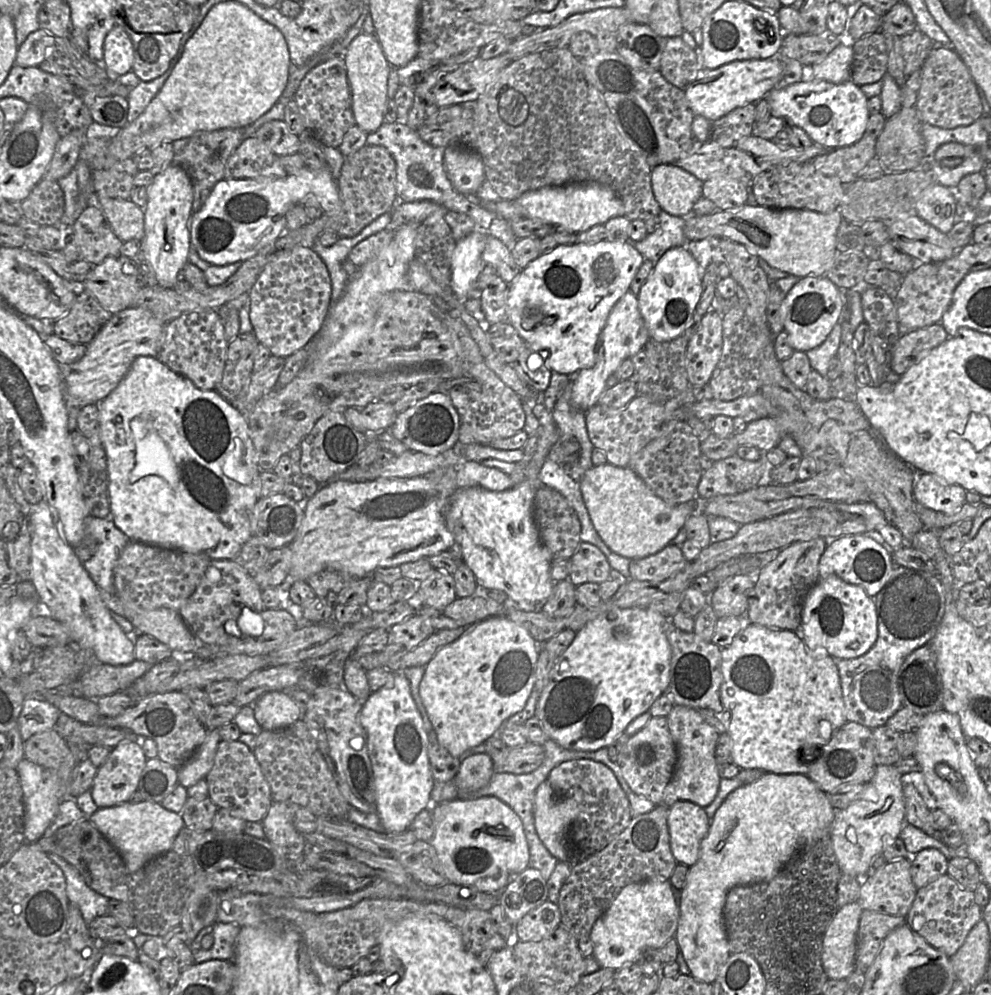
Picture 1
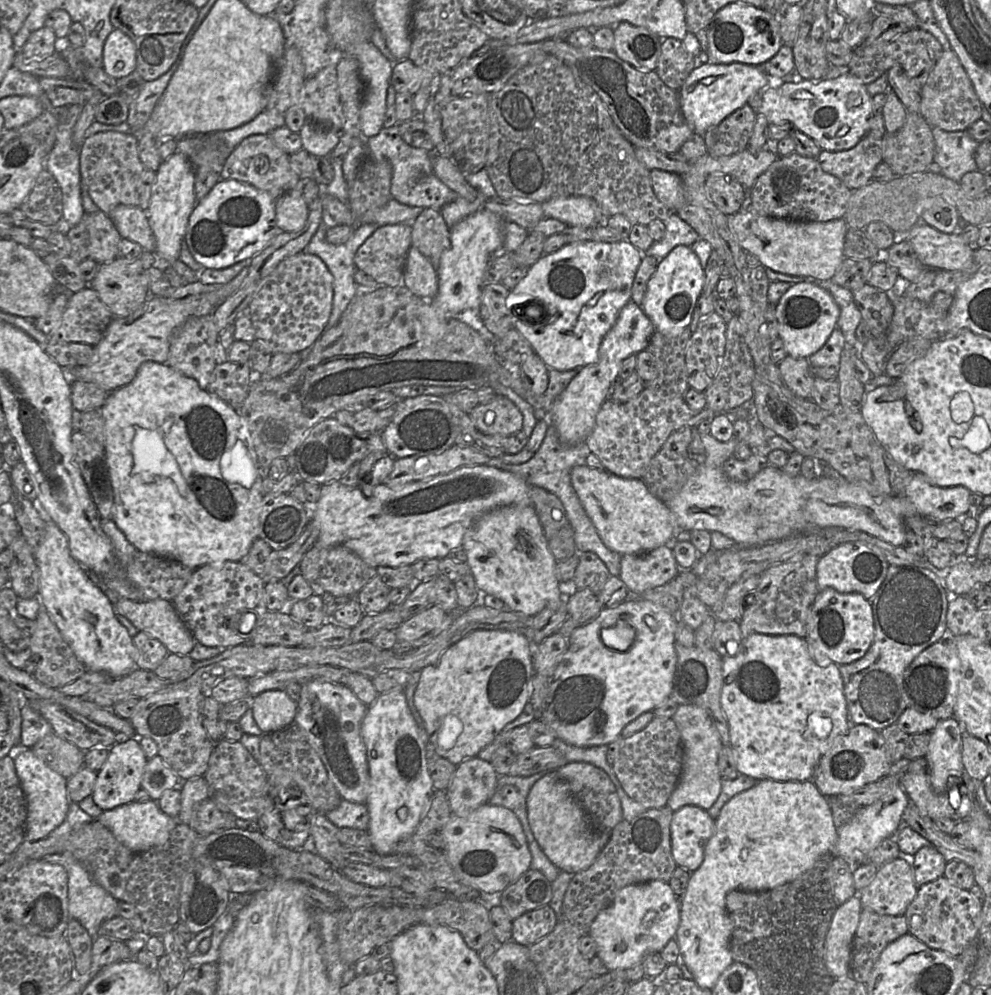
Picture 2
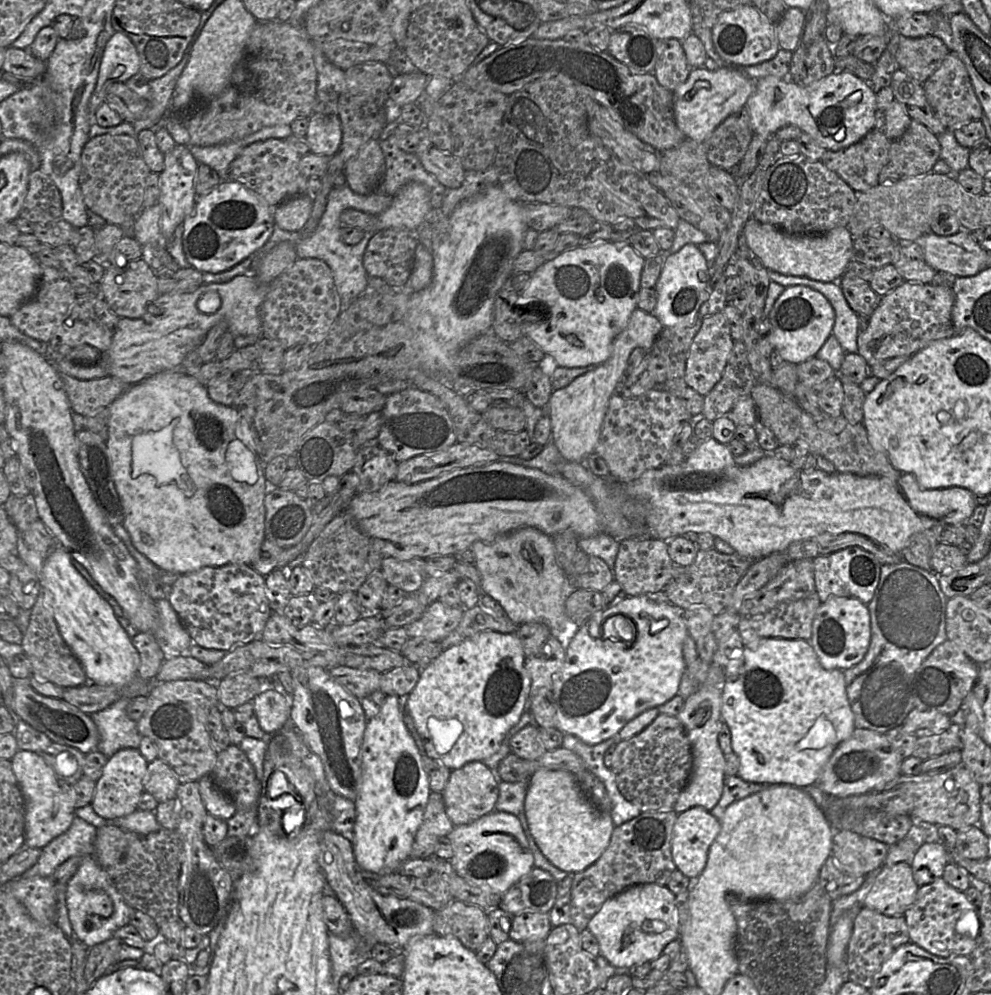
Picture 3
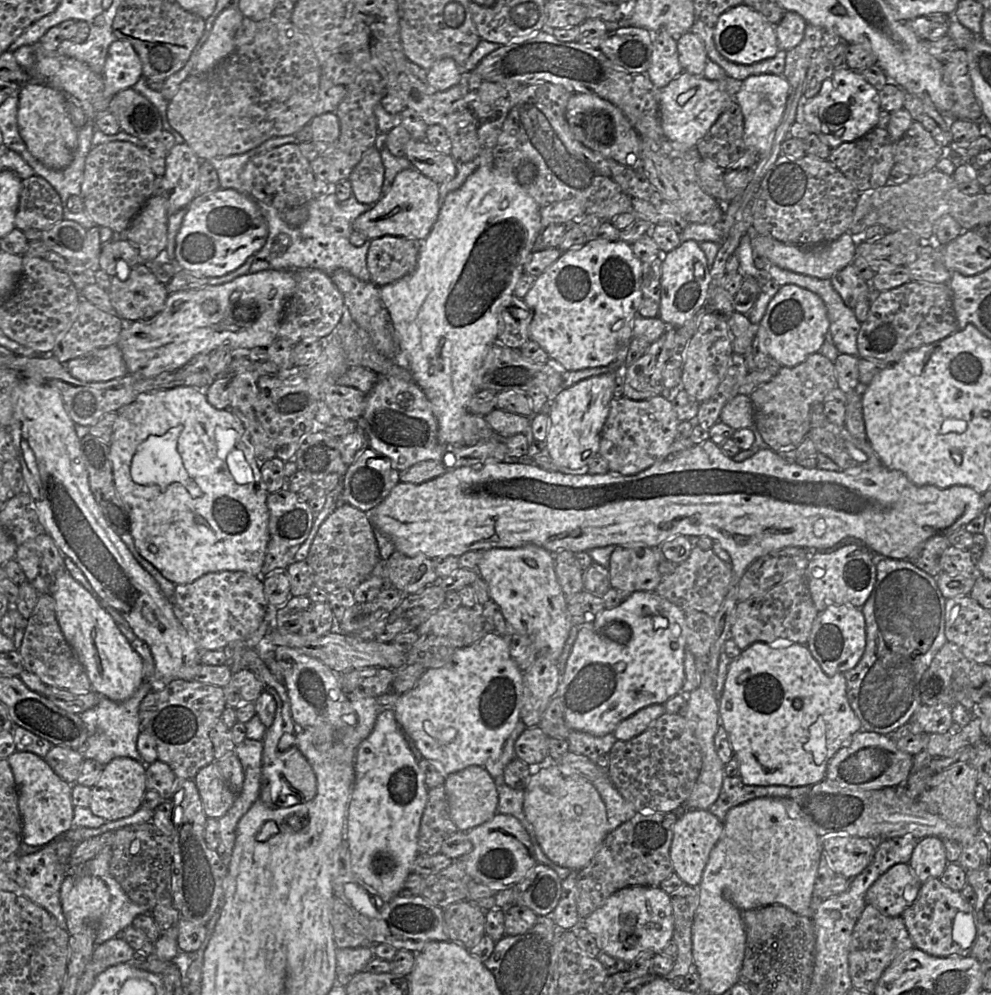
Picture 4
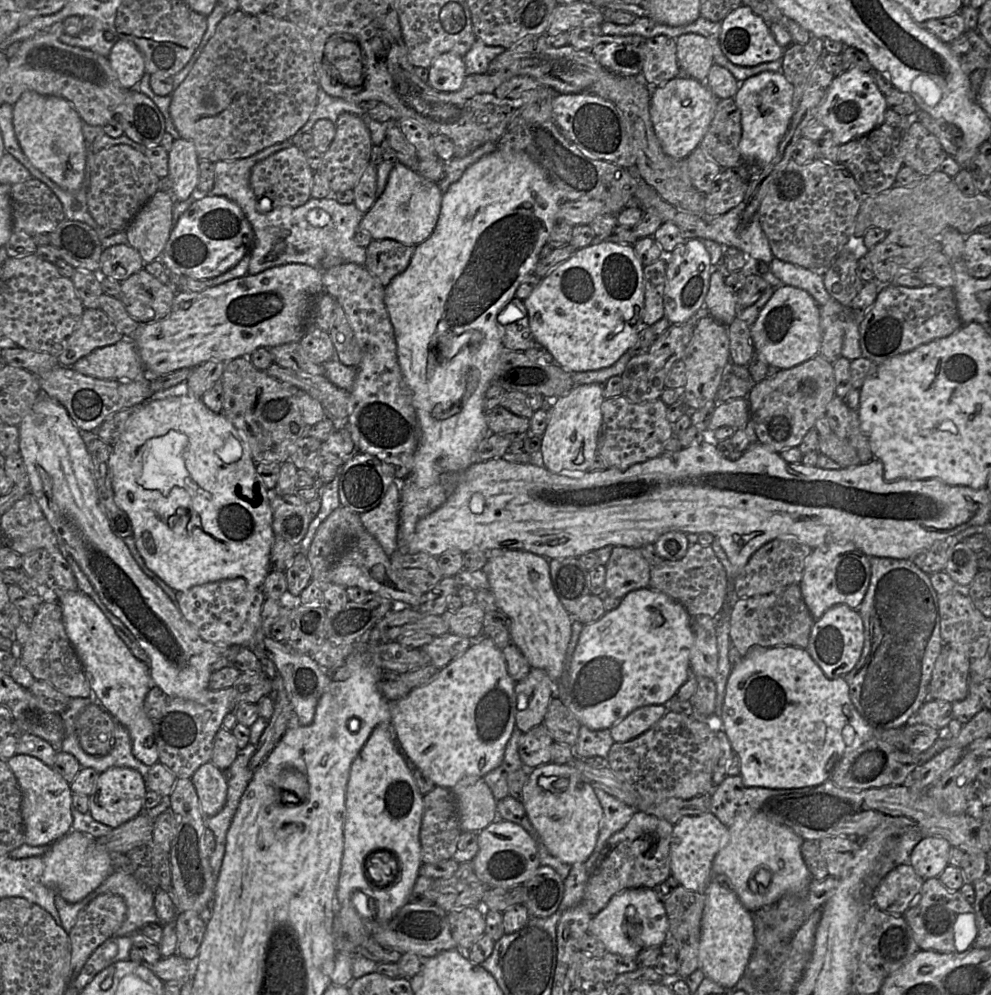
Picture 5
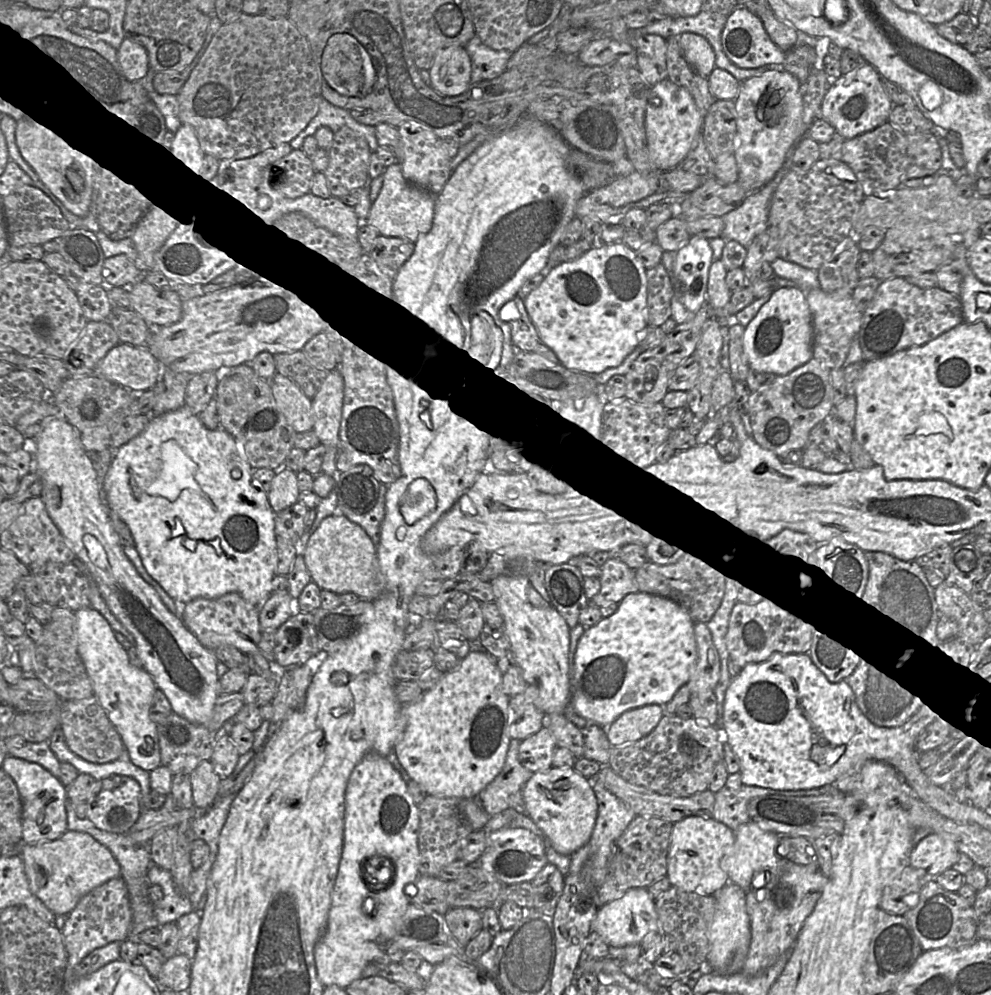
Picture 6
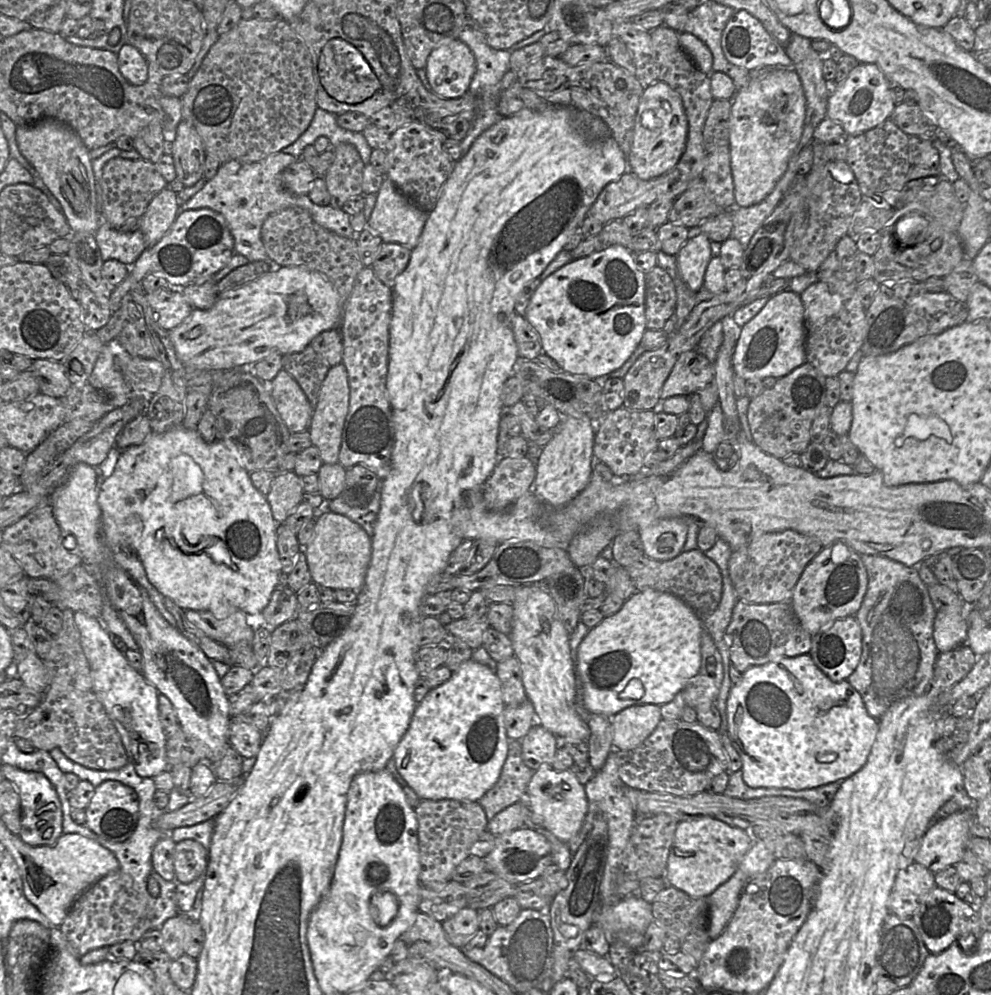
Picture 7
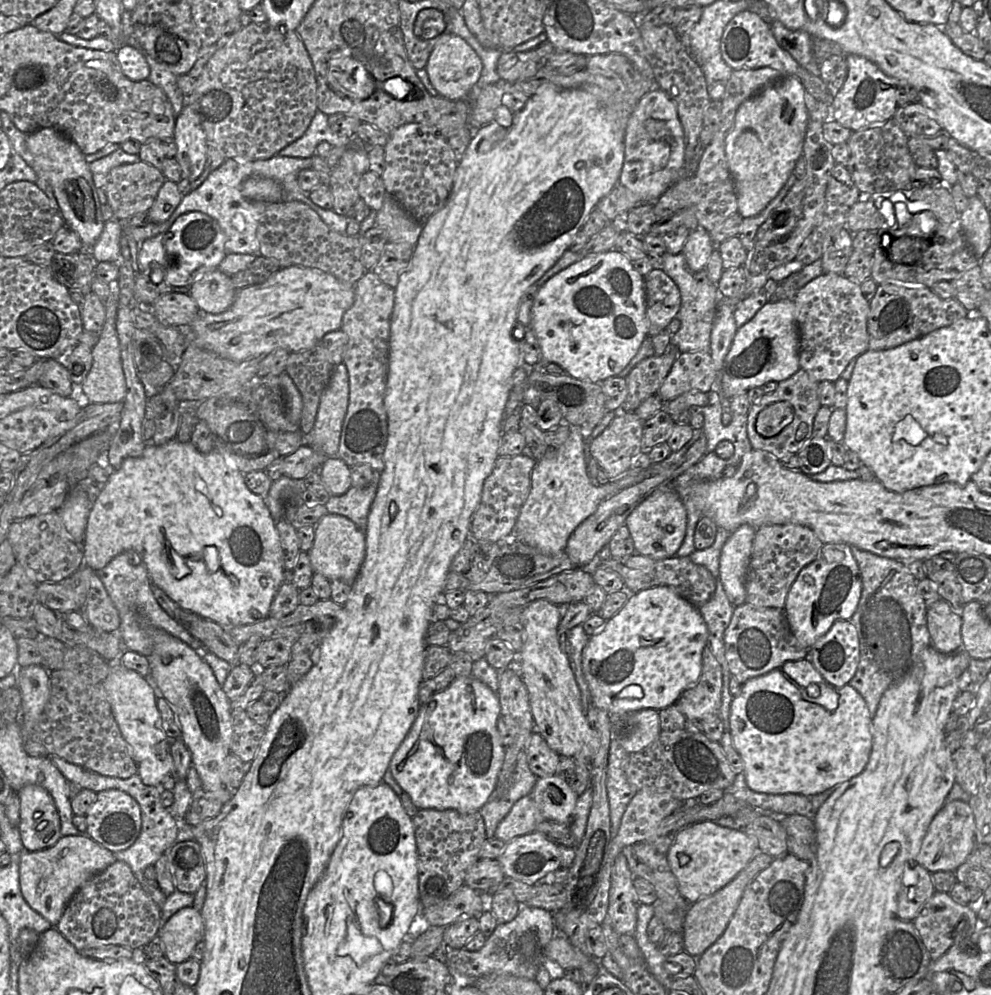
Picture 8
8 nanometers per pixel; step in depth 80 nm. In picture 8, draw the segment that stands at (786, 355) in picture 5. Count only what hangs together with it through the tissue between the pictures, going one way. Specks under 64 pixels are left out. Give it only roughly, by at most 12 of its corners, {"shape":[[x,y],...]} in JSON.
{"shape":[[793,300],[740,327],[712,390],[731,400],[800,368]]}

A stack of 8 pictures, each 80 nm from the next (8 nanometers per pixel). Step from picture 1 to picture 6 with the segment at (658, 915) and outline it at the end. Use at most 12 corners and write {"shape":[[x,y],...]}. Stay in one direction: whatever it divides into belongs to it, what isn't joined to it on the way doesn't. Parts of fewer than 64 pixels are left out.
{"shape":[[647,888],[599,908],[592,931],[612,947],[660,931]]}

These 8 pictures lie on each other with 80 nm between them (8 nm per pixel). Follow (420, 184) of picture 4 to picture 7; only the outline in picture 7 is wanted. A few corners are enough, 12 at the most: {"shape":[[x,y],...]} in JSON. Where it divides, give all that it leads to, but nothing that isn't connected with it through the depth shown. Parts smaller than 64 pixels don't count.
{"shape":[[385,176],[367,228],[413,250],[428,214]]}

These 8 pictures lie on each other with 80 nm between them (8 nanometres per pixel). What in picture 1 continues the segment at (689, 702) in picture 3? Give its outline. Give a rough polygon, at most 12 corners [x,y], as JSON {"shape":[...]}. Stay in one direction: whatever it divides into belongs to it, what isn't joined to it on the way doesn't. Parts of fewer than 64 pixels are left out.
{"shape":[[695,709],[667,716],[677,751],[662,804],[703,808],[721,777],[719,733]]}

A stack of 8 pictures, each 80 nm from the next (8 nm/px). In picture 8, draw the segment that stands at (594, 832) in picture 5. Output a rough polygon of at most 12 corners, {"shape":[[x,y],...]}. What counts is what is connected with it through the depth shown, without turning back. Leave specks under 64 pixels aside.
{"shape":[[556,774],[529,795],[545,819],[570,824],[579,796]]}

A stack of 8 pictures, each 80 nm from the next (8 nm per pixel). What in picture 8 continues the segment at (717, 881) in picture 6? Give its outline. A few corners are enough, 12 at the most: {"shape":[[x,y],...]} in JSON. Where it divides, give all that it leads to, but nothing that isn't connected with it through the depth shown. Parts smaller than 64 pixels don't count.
{"shape":[[706,820],[666,855],[694,904],[726,886],[758,851],[756,838]]}

